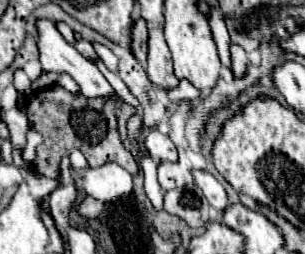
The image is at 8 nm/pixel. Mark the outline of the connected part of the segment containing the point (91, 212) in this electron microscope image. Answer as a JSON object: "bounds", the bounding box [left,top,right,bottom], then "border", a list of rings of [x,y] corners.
{"bounds":[77,196,105,218],"border":[[[85,196],[83,202],[77,204],[77,212],[79,212],[81,216],[85,216],[85,218],[97,218],[97,216],[101,214],[103,206],[105,206],[103,202],[99,202],[99,200],[91,198],[91,196]]]}

